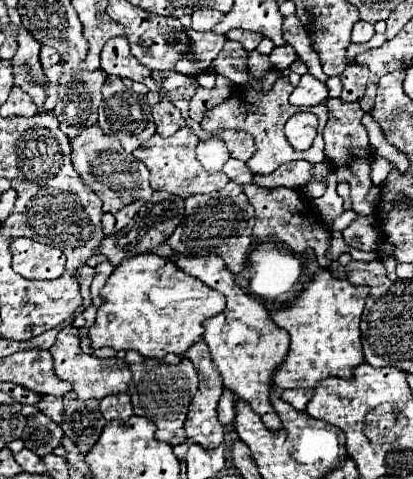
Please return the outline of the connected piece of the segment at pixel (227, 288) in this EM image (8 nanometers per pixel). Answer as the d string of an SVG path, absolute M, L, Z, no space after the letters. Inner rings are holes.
M178 255L174 263L188 275L200 279L202 283L210 285L212 289L220 291L226 297L226 309L206 319L204 323L204 341L210 347L210 357L216 365L216 371L224 379L224 389L232 391L236 399L246 401L254 413L260 415L262 423L268 431L278 433L282 429L282 421L278 413L274 411L270 403L270 391L272 391L272 377L278 365L288 355L290 335L288 331L282 331L268 315L264 303L252 295L246 295L232 279L232 273L226 271L222 259L218 255L206 255L206 257L194 257L186 259Z

